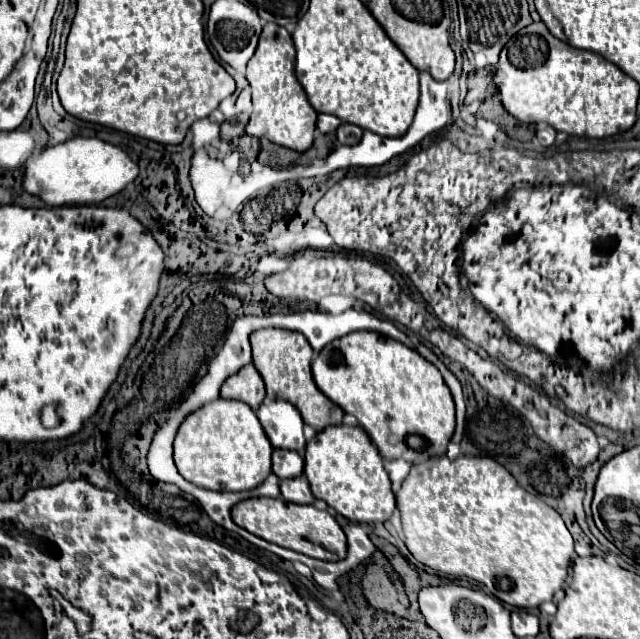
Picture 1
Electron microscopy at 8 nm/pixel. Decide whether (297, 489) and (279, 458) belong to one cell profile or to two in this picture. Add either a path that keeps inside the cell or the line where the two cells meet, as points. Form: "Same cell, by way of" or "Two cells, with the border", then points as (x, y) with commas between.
Two cells, with the border (281, 480), (295, 479), (296, 477), (301, 477), (304, 474)

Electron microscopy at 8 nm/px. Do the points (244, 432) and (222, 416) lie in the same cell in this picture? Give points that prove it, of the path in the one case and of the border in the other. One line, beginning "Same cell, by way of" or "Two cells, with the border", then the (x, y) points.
Same cell, by way of (237, 425)

